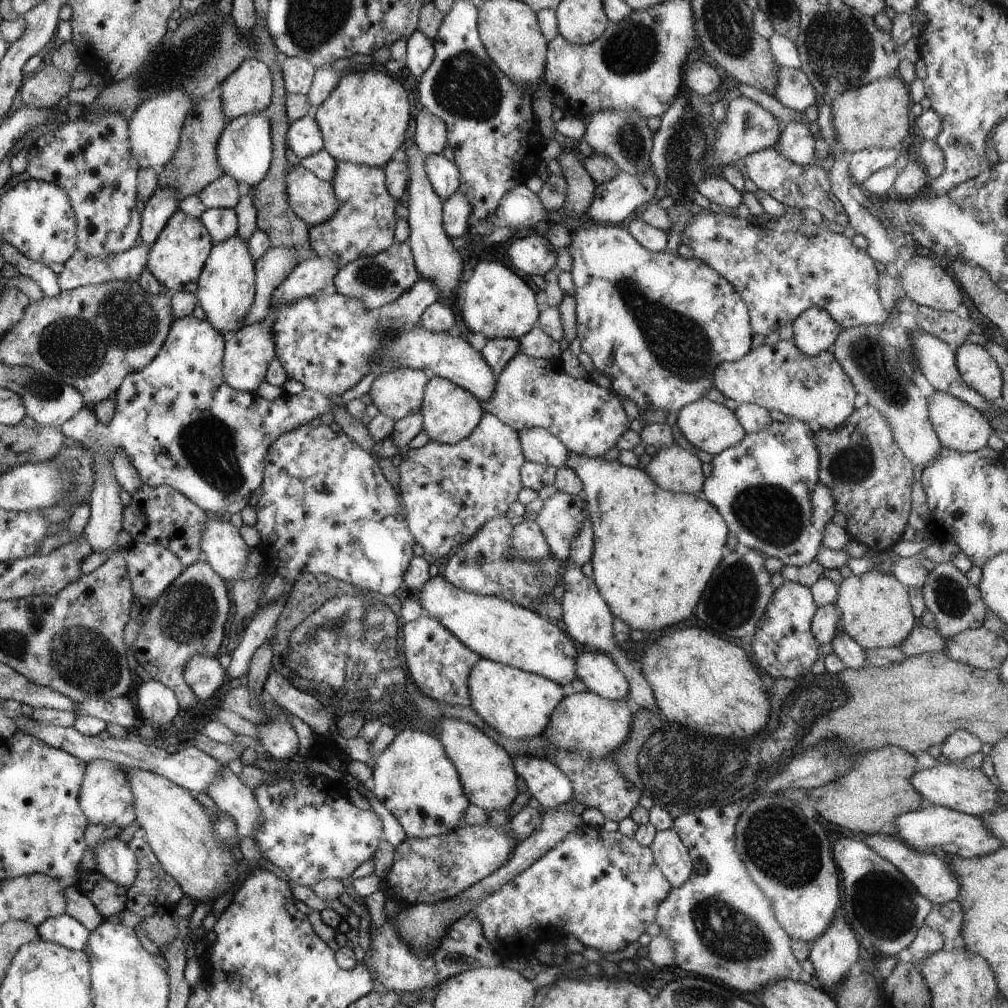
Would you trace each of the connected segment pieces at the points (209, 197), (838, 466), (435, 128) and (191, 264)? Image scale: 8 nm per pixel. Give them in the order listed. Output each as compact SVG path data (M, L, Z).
M224 174L207 184L197 195L208 209L233 209L239 203L241 193L239 182Z
M864 405L854 412L833 431L820 429L813 434L819 454L819 479L832 493L835 510L842 512L850 521L850 526L845 531L875 554L891 550L892 546L902 540L904 526L910 516L912 500L910 493L915 483L913 462L904 456L903 450L894 440L892 429L878 409Z
M419 113L413 118L411 132L414 134L414 144L425 154L438 154L447 145L448 129L432 113Z
M178 209L168 219L166 226L156 237L155 243L149 248L148 267L169 293L180 291L195 293L201 272L212 250L212 237L205 224L202 224L198 217L192 218Z

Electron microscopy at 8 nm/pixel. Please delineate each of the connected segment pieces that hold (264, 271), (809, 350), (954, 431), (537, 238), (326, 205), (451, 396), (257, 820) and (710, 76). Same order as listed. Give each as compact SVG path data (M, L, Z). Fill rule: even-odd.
M285 246L270 247L256 262L256 302L249 308L245 324L263 321L270 314L270 297L276 287L294 270L298 252Z
M810 307L793 321L793 341L808 356L830 351L841 327L823 308Z
M935 390L927 398L927 401L929 404L929 419L942 447L969 453L987 446L994 428L988 418L979 410L942 391Z
M537 234L525 235L523 238L512 240L508 248L511 264L518 268L521 275L543 276L556 267L557 250L546 240L546 237Z
M300 164L288 169L285 189L294 214L309 227L332 219L341 206L333 185Z
M434 376L425 386L421 406L423 431L433 440L454 444L464 440L478 426L484 415L483 404L465 388L444 377Z
M228 765L221 766L221 775L205 792L224 814L237 821L241 838L251 837L262 826L262 811L253 789L248 788Z
M698 59L690 62L688 60L683 68L683 90L694 91L706 96L721 86L724 78L720 75L720 70L716 70L712 64L706 61Z

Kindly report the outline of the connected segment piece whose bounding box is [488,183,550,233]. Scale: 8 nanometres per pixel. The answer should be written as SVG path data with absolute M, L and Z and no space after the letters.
M520 183L506 192L496 212L488 220L495 229L512 228L517 233L524 228L536 228L536 223L546 220L549 213L538 195L525 183Z

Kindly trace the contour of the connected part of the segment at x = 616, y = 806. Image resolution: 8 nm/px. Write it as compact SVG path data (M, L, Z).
M592 691L582 693L573 692L564 697L554 712L550 715L550 722L541 736L546 736L550 740L550 750L545 754L550 762L556 766L573 782L573 798L586 809L599 810L607 821L619 823L624 817L629 817L639 803L643 795L639 788L636 788L630 781L624 778L622 771L619 770L612 759L619 748L630 736L633 721L634 706L628 700L611 701L604 697L594 694Z

